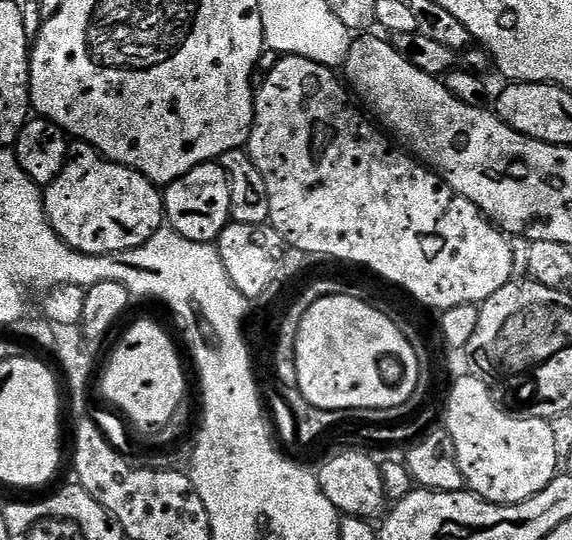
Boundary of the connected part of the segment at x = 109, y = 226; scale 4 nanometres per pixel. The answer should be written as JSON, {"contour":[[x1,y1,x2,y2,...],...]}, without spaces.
{"contour":[[84,142,74,143,72,147,70,147,69,158,65,161,65,168,44,189,43,195,45,198,45,213,48,214,53,229,63,238,63,242,67,242,77,252,82,252,83,254,91,254,92,256,116,256,118,252,129,252,132,248,138,248,146,244,166,223,163,192,158,185,152,184,143,174,139,174,127,166,116,164,114,160,106,160,97,149,92,148]]}

